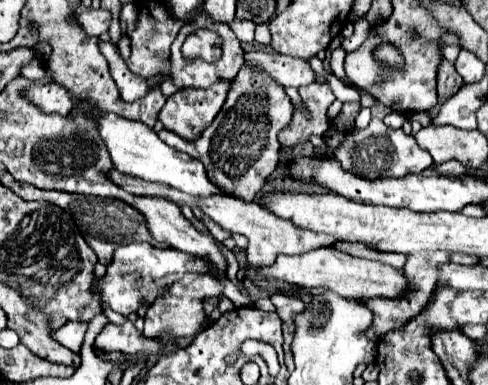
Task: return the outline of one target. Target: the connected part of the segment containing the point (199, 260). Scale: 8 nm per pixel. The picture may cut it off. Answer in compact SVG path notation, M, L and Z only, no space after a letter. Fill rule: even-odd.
M133 242L127 246L119 246L113 254L113 262L107 266L107 272L101 278L95 278L93 282L93 294L97 294L101 298L101 310L105 312L107 308L119 312L119 314L133 314L137 312L143 304L153 304L159 296L163 296L163 292L167 292L167 288L181 280L185 274L205 274L211 272L215 276L215 280L219 280L222 285L224 296L227 296L233 303L235 308L242 308L252 305L252 301L243 296L238 288L234 286L231 278L227 276L227 272L219 272L215 268L215 264L211 264L205 256L191 256L173 248L161 250L151 246L149 242Z

